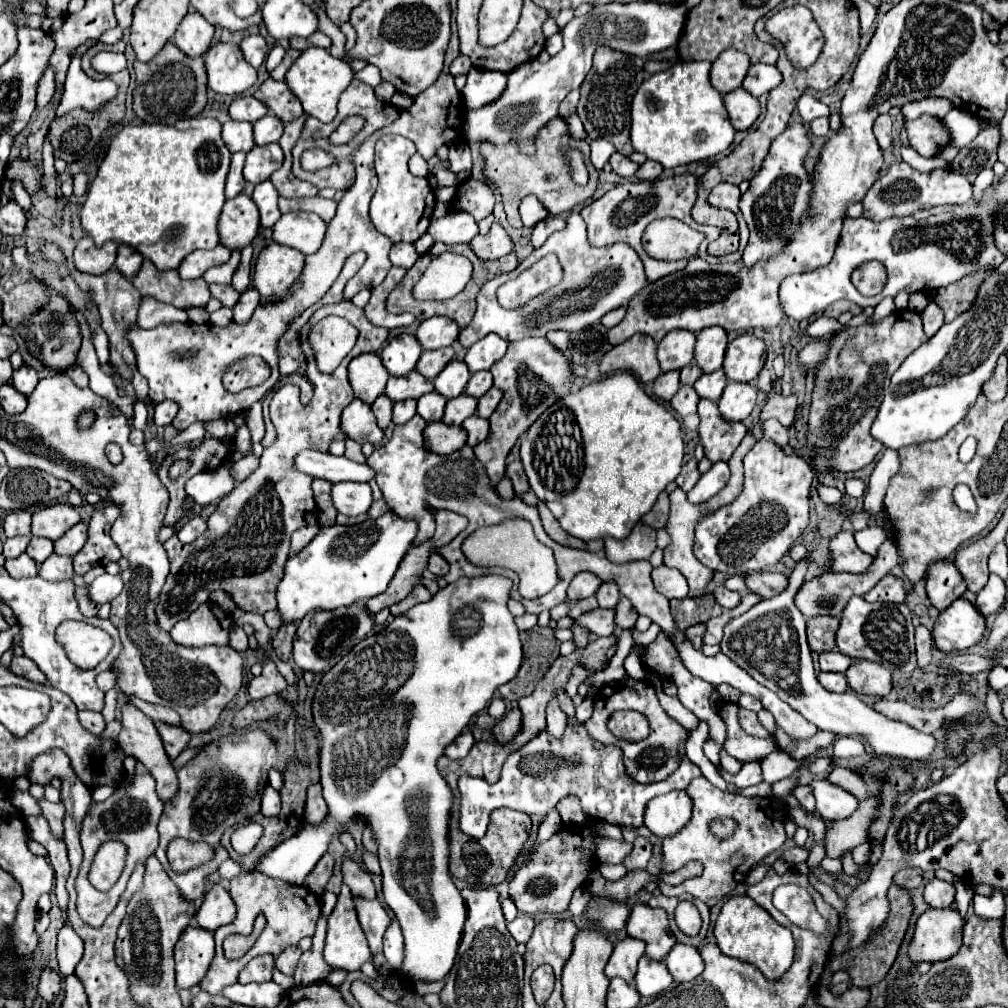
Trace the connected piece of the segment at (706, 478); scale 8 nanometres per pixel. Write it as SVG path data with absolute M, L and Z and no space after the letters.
M716 462L712 464L712 468L696 482L696 486L688 492L688 500L698 504L698 502L704 502L712 496L716 496L728 482L730 478L730 470L728 470L728 464L724 462Z

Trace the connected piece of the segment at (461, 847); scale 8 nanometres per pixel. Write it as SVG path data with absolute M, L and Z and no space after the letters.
M498 808L490 814L486 836L480 840L468 838L462 834L454 824L448 828L448 846L450 846L450 874L454 878L466 880L472 886L496 886L506 880L508 868L514 864L518 852L522 850L522 844L526 842L530 832L530 816L524 812L512 812L508 808Z

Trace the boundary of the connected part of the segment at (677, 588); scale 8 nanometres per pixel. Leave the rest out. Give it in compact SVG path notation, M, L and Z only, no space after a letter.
M668 566L654 568L652 570L652 580L654 580L654 588L662 596L666 596L668 600L672 600L672 598L682 600L688 594L686 578L676 568L668 568Z

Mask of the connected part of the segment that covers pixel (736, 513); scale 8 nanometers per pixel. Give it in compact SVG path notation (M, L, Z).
M762 438L744 456L744 490L728 506L702 518L696 526L696 558L728 576L754 574L776 566L808 526L808 488L814 472L800 456L784 454L770 438Z

